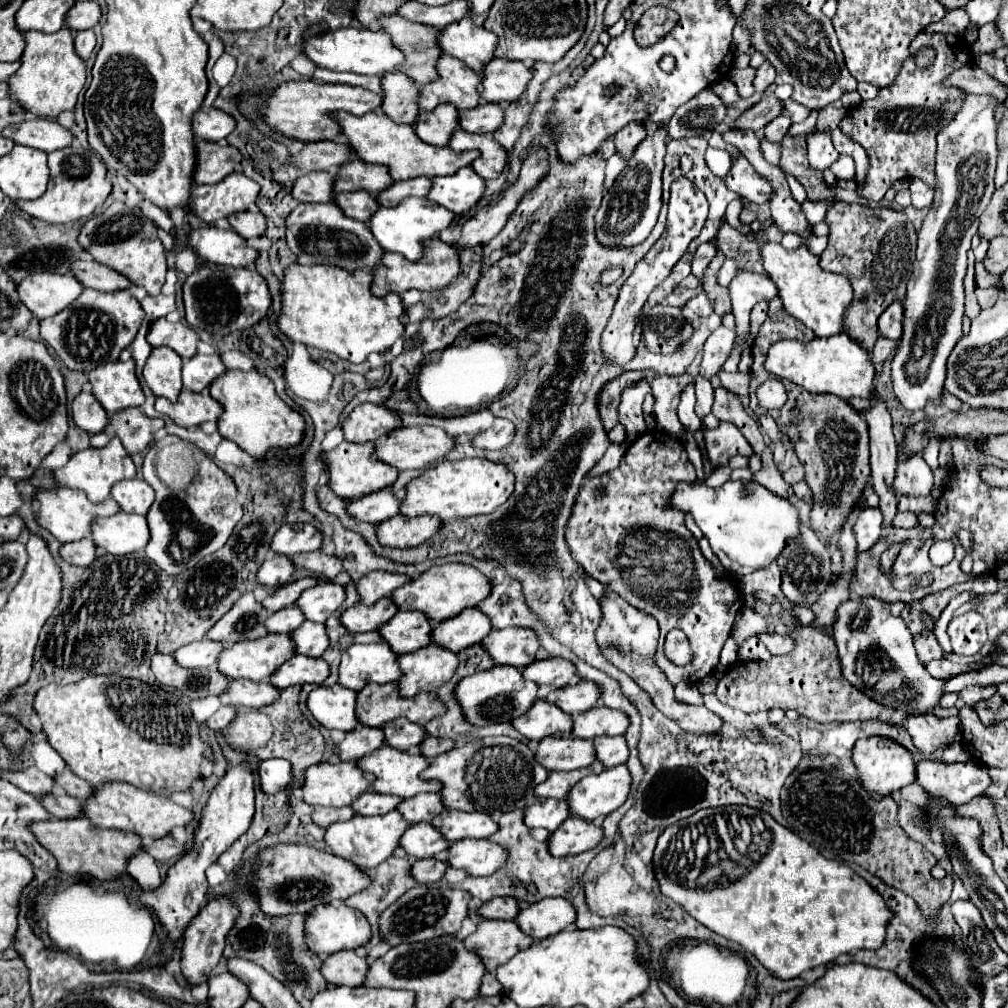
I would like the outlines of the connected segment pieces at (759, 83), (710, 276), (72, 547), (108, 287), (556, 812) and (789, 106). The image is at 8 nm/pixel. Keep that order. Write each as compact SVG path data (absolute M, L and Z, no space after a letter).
M764 61L764 63L756 69L756 79L754 79L756 91L764 91L770 83L774 83L774 77L776 77L774 67L770 67L770 63Z
M721 249L717 250L716 256L708 265L704 277L704 293L708 295L708 299L714 305L714 313L724 317L724 313L732 311L732 303L730 303L730 291L728 287L722 287L717 283L717 274L722 264L725 261L725 256Z
M82 539L82 541L74 541L74 543L64 543L60 547L60 557L66 559L66 563L70 563L70 565L88 567L96 559L94 541L92 539Z
M76 261L76 263L72 263L72 273L84 287L106 291L106 293L112 293L118 289L128 289L132 285L126 277L122 277L114 269L100 265L96 261Z
M542 799L536 801L526 809L526 825L528 827L544 827L550 833L560 827L570 817L570 807L566 807L566 801L558 799Z
M786 99L786 101L784 101L784 113L790 115L790 119L792 119L794 123L800 123L800 121L804 121L812 111L810 111L808 107L802 107L800 103L794 103L794 99Z

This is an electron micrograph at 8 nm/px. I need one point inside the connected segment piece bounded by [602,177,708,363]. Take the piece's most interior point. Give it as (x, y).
(688, 208)

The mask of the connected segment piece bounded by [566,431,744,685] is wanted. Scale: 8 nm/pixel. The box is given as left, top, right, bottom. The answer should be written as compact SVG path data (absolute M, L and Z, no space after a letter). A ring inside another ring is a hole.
M648 431L628 447L620 465L608 471L610 481L602 495L598 497L594 495L594 491L600 489L600 475L584 481L578 499L572 507L570 519L566 523L566 543L570 547L572 559L582 567L582 571L588 577L598 579L604 587L610 587L632 607L652 615L658 621L660 643L656 651L656 663L666 673L672 685L698 683L702 677L716 671L716 667L720 665L722 645L732 631L738 611L744 607L740 599L740 591L732 583L732 579L720 575L718 569L702 555L696 537L684 525L682 511L674 511L674 507L670 507L670 495L674 493L674 487L682 481L694 481L694 475L696 475L694 465L690 463L686 455L686 447L680 439L670 439L666 435L660 435L660 431ZM674 627L686 631L690 639L694 651L694 661L690 663L690 667L678 667L664 655L666 633Z

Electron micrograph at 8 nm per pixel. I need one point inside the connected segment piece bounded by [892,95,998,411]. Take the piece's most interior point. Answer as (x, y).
(966, 156)

